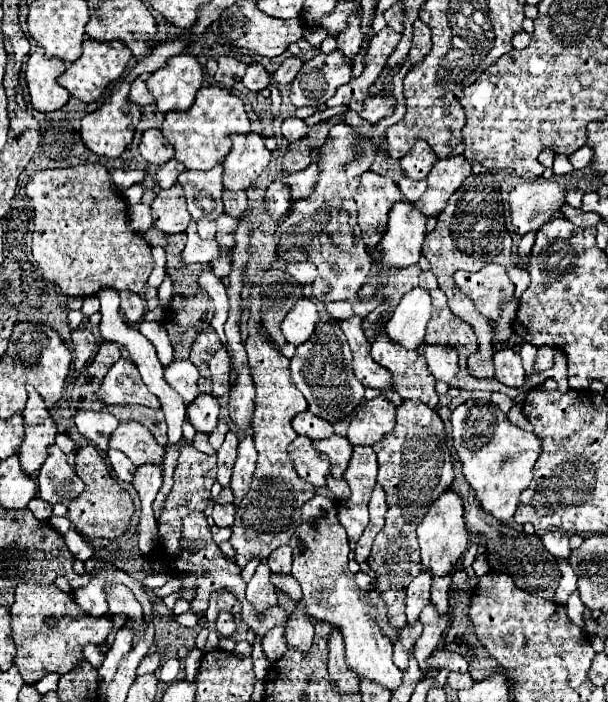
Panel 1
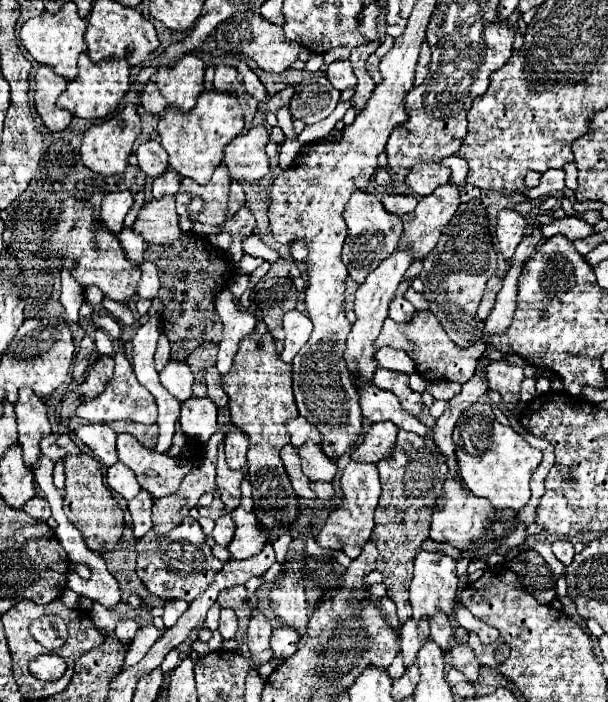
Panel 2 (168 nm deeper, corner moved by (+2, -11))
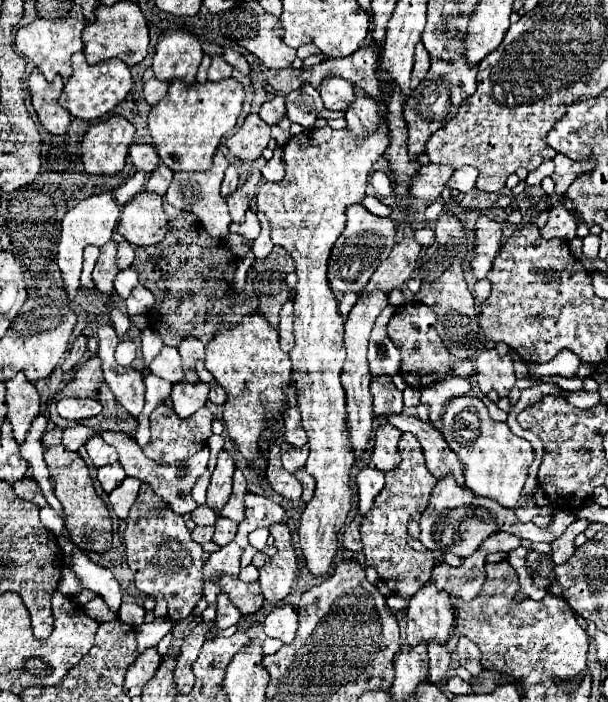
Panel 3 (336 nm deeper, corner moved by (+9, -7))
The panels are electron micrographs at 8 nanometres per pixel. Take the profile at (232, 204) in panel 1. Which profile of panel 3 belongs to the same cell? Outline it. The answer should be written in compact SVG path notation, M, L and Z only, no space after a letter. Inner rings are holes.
M231 164L225 172L225 178L223 178L223 186L221 186L221 196L227 198L231 192L235 192L239 186L239 174L237 174L237 168Z

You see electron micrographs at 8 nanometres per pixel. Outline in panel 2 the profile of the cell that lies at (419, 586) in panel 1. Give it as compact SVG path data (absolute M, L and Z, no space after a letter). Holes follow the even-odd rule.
M408 618L404 624L402 624L402 656L404 656L404 666L410 664L410 660L416 658L418 654L418 648L428 640L428 620L422 618L422 620L414 620L414 618Z

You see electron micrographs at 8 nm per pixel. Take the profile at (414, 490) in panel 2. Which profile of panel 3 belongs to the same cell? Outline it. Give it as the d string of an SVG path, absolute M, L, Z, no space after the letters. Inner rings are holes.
M405 432L401 436L399 452L403 456L399 468L385 472L385 488L383 492L377 494L369 514L365 516L365 522L361 524L361 542L363 542L363 554L367 566L377 570L377 574L387 582L393 594L405 598L429 582L431 570L435 566L431 554L415 552L407 544L407 524L413 512L423 512L427 508L431 490L435 488L437 482L435 476L427 472L421 444L413 434Z

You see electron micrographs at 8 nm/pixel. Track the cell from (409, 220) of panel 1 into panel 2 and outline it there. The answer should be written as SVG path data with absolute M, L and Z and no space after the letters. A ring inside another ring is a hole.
M396 248L396 252L392 256L388 256L386 260L382 260L378 264L378 268L368 274L368 278L364 280L364 284L360 284L356 298L354 298L354 312L356 312L356 322L352 324L352 330L348 334L348 342L346 342L346 352L344 352L344 360L348 364L348 370L352 372L350 376L354 378L356 372L360 372L360 376L364 380L372 380L374 368L378 368L376 360L374 360L374 346L372 342L376 340L384 318L388 316L388 304L394 298L394 292L398 288L398 284L402 282L408 266L412 264L412 248Z

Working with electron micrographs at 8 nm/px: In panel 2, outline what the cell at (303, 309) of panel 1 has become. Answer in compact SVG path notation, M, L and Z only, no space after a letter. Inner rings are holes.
M290 310L284 314L284 352L282 352L282 360L284 362L292 362L292 358L300 352L300 348L308 342L310 332L312 332L312 324L310 318L306 314L302 314L300 310Z

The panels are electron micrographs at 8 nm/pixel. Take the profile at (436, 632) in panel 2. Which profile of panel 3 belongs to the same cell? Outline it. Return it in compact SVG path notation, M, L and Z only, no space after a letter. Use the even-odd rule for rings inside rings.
M429 642L427 650L429 650L429 674L431 674L429 680L433 684L439 684L447 676L449 668L451 668L451 656L449 656L445 644Z

